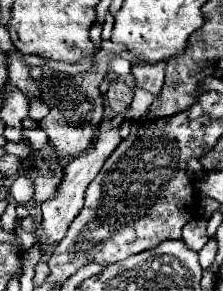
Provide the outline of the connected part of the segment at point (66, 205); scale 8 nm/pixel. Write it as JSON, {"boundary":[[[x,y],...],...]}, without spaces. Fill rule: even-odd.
{"boundary":[[[111,128],[111,130],[101,130],[97,134],[97,142],[93,144],[93,148],[89,148],[89,152],[83,152],[81,156],[75,156],[63,170],[63,180],[59,182],[57,190],[53,192],[53,196],[49,200],[43,202],[41,210],[43,210],[43,222],[41,222],[41,230],[47,238],[51,240],[63,240],[69,224],[73,222],[73,218],[79,214],[79,210],[83,208],[83,194],[87,184],[97,176],[97,172],[101,170],[101,164],[111,156],[111,152],[117,148],[117,144],[121,142],[119,138],[119,128]]]}

